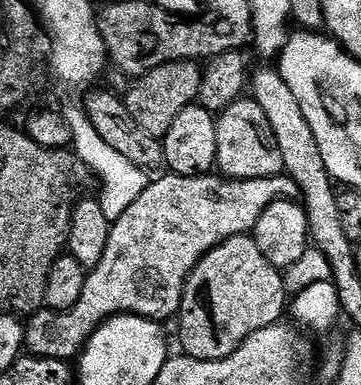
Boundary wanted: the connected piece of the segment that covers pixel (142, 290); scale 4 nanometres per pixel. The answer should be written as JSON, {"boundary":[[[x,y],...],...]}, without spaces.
{"boundary":[[[165,174],[159,180],[151,179],[146,185],[144,194],[140,194],[140,198],[136,198],[136,202],[132,202],[132,206],[128,206],[128,210],[124,210],[124,214],[120,214],[118,220],[113,221],[108,234],[108,246],[104,249],[104,258],[100,258],[100,262],[95,268],[89,269],[86,273],[86,281],[84,282],[84,290],[80,293],[80,302],[76,302],[76,306],[72,306],[67,312],[52,312],[43,310],[35,312],[33,316],[25,321],[26,325],[26,347],[25,351],[32,356],[40,358],[56,358],[57,360],[73,361],[82,355],[82,351],[86,349],[86,343],[92,338],[92,334],[106,320],[111,320],[114,316],[143,316],[149,320],[157,320],[166,322],[169,316],[177,317],[182,310],[182,299],[184,298],[184,290],[188,278],[192,274],[192,270],[198,263],[211,251],[211,249],[224,243],[228,238],[233,236],[244,236],[253,233],[256,222],[259,221],[260,214],[264,212],[268,205],[277,200],[298,200],[298,187],[296,182],[292,182],[292,178],[285,174],[281,176],[269,176],[268,178],[248,178],[247,180],[231,180],[223,178],[218,174],[207,174],[205,176],[176,176],[173,174]]]}

